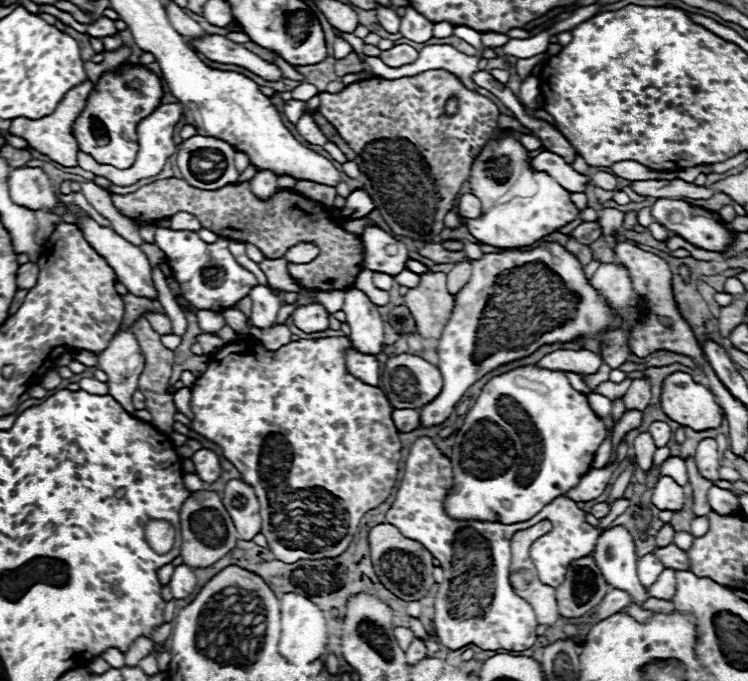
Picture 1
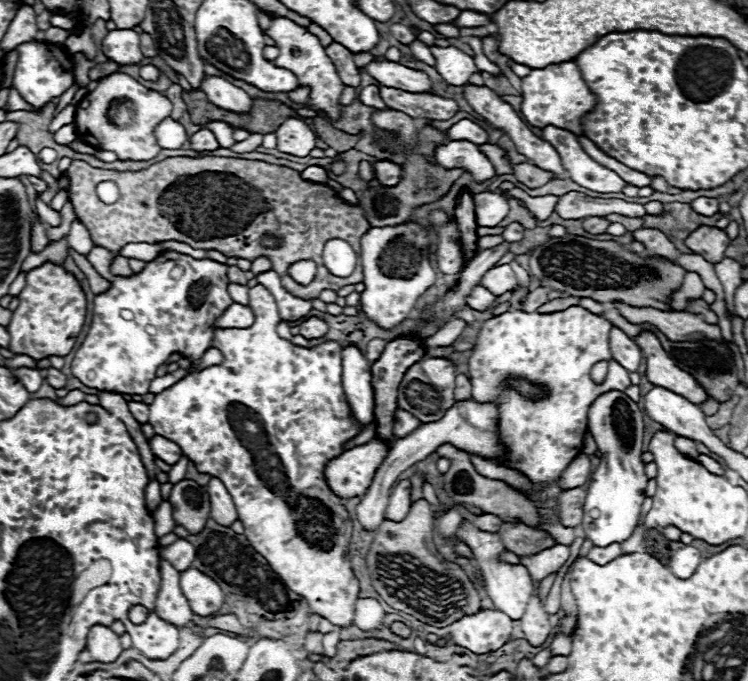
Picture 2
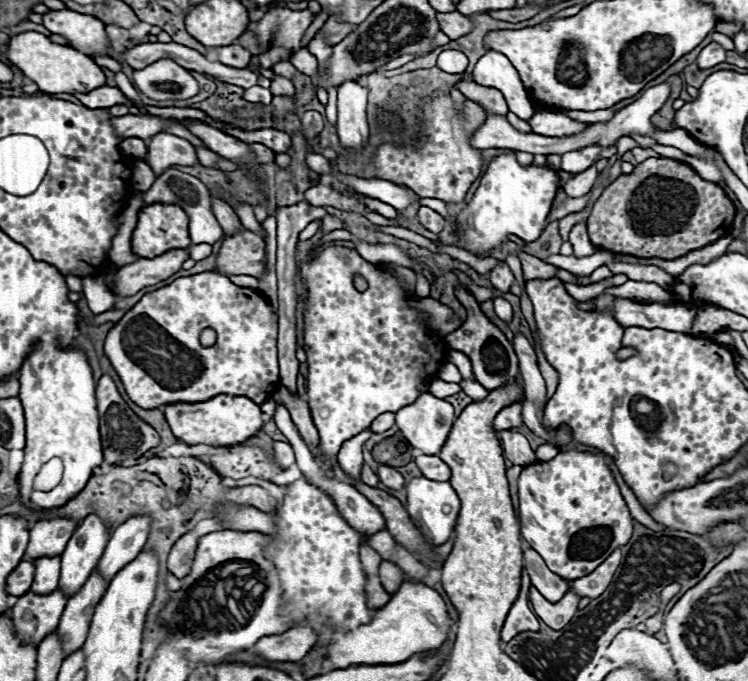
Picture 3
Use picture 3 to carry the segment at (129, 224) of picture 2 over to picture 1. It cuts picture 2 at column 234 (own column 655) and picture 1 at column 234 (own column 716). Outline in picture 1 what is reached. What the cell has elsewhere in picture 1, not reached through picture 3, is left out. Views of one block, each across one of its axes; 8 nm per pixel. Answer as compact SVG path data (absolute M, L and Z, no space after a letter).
M168 178L142 186L134 194L126 194L126 196L110 194L110 196L114 206L126 216L134 218L138 224L142 222L152 224L160 218L170 218L176 212L190 212L200 220L202 228L208 228L222 238L256 244L266 258L284 258L284 254L292 246L300 242L312 242L320 248L316 260L308 264L292 264L292 262L288 264L290 276L302 288L308 290L348 290L352 288L356 276L364 268L362 240L346 232L344 228L336 226L322 204L308 200L298 192L278 190L268 202L262 202L250 192L248 182L228 184L218 190L200 190L190 186L186 180Z

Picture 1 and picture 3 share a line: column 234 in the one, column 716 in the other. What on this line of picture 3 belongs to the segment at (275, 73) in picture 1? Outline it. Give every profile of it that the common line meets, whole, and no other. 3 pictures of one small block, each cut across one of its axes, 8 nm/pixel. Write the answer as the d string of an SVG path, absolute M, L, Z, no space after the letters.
M712 42L712 44L708 44L708 46L700 52L696 64L700 66L700 70L706 70L706 68L712 68L712 66L724 62L724 60L726 60L726 50L724 50L720 44Z

